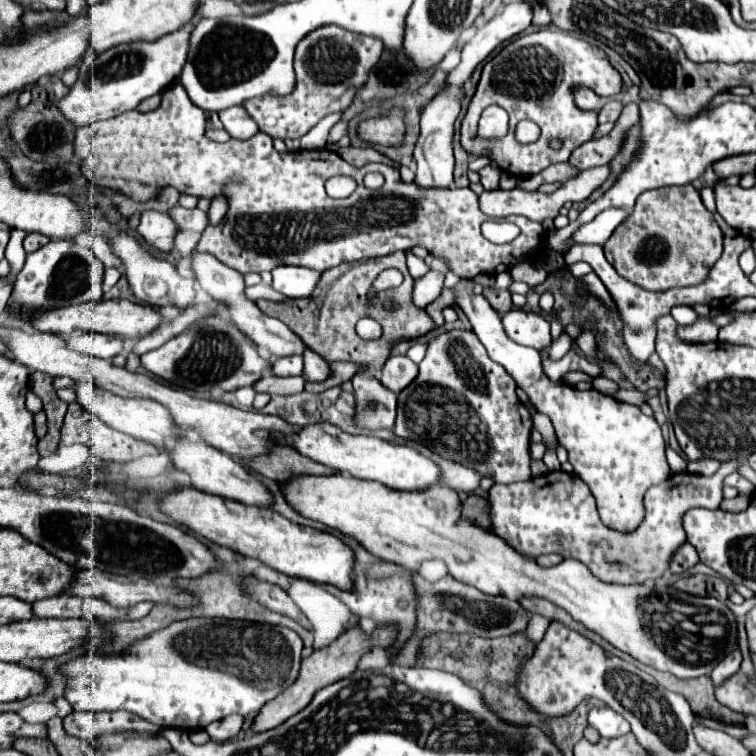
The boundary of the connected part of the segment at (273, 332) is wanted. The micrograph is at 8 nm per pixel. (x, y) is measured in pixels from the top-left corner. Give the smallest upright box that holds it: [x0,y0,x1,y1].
[191,252,305,358]

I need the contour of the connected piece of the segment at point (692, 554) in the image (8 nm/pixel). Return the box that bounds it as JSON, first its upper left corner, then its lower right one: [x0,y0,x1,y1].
[669,542,699,574]

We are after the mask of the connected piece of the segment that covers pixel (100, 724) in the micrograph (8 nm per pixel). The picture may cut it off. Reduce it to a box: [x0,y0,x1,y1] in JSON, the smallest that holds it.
[63,710,161,744]

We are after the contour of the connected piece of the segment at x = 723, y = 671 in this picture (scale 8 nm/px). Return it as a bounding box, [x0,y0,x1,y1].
[711,648,743,686]

